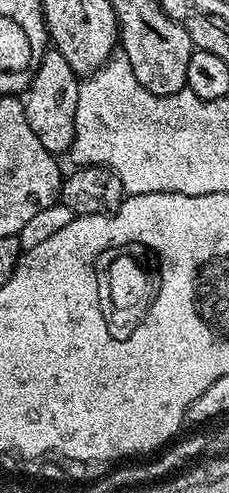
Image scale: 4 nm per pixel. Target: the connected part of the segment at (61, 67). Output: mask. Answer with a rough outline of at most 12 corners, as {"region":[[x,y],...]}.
{"region":[[49,49],[23,92],[51,155],[72,150],[81,80]]}

